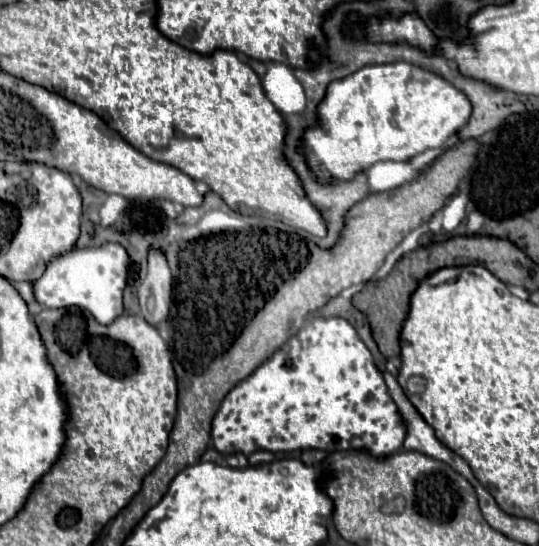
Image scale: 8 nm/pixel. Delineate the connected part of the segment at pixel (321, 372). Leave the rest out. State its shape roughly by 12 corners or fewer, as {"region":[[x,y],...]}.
{"region":[[312,318],[212,420],[222,454],[402,448],[354,326]]}

